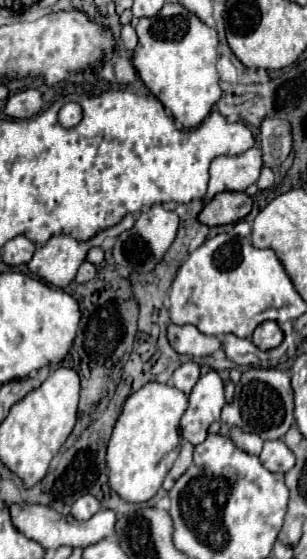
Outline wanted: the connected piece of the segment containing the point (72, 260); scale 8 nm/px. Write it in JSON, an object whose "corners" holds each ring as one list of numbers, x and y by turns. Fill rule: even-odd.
{"corners":[[126,215,120,225,110,227,108,231,102,231,88,243,78,243,70,235,52,237,44,247,40,247,34,253,32,261,28,263,28,269,30,269,30,273,44,279,46,283,52,283,54,287,64,289,76,277,76,271,78,271,80,263,84,263,90,247,100,245,110,235,118,237,120,233,128,231,134,225,134,221,136,221,134,215]]}

